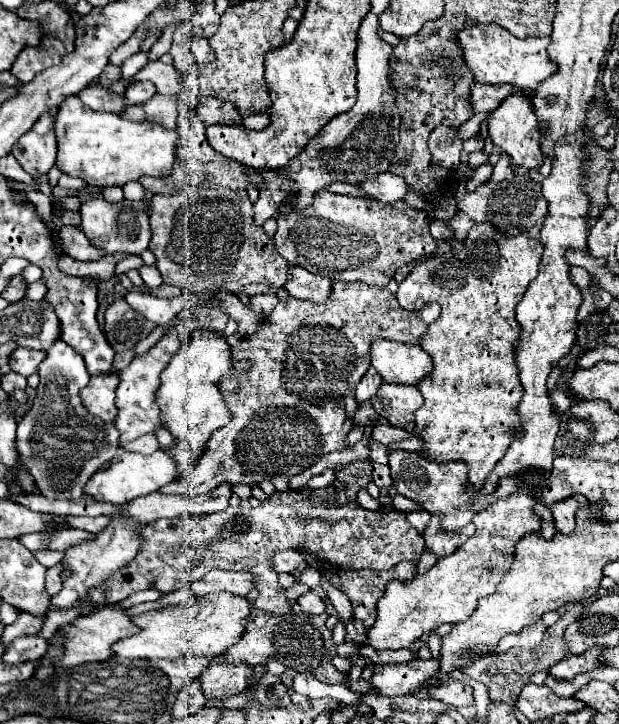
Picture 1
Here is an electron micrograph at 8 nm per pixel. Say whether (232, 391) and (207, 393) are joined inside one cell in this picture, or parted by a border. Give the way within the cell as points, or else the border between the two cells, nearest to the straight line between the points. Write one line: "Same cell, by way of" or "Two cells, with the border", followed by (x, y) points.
Two cells, with the border (191, 471), (197, 464), (200, 454), (203, 453), (213, 431), (219, 427), (224, 427), (230, 421), (229, 409), (226, 408), (217, 383), (234, 370)

